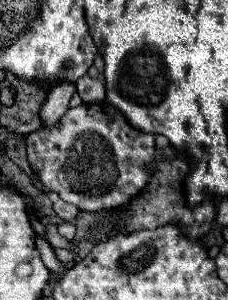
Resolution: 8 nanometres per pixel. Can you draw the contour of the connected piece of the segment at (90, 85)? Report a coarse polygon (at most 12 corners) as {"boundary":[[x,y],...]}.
{"boundary":[[82,75],[76,89],[84,103],[100,103],[106,95],[98,79]]}

